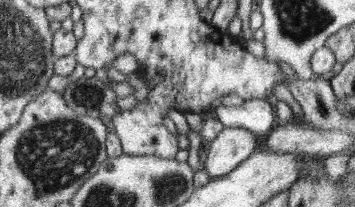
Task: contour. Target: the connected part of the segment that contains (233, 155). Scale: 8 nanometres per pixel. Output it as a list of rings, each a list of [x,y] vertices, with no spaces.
[[[224,127],[211,141],[203,173],[209,175],[210,180],[223,178],[255,152],[255,145],[257,139],[254,133],[246,129]]]

